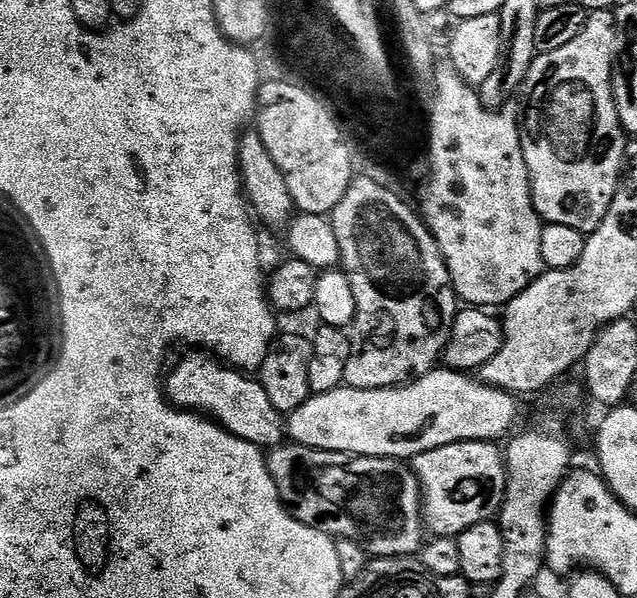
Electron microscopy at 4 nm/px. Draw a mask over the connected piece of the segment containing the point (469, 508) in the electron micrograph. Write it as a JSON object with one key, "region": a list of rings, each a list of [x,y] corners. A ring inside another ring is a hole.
{"region":[[[456,442],[431,452],[423,452],[411,459],[412,473],[416,474],[423,495],[423,517],[430,535],[438,538],[456,538],[467,528],[498,517],[505,500],[505,455],[500,445],[492,442]]]}

